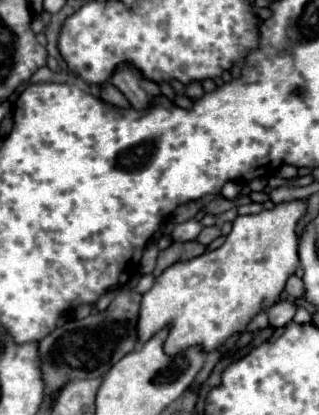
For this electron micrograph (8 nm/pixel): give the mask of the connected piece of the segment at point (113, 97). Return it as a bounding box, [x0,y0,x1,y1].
[101,84,130,108]

